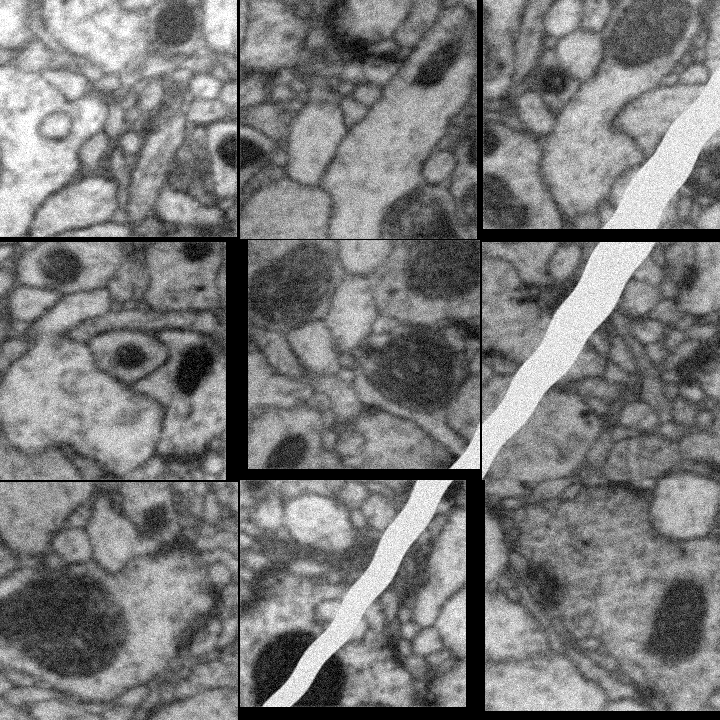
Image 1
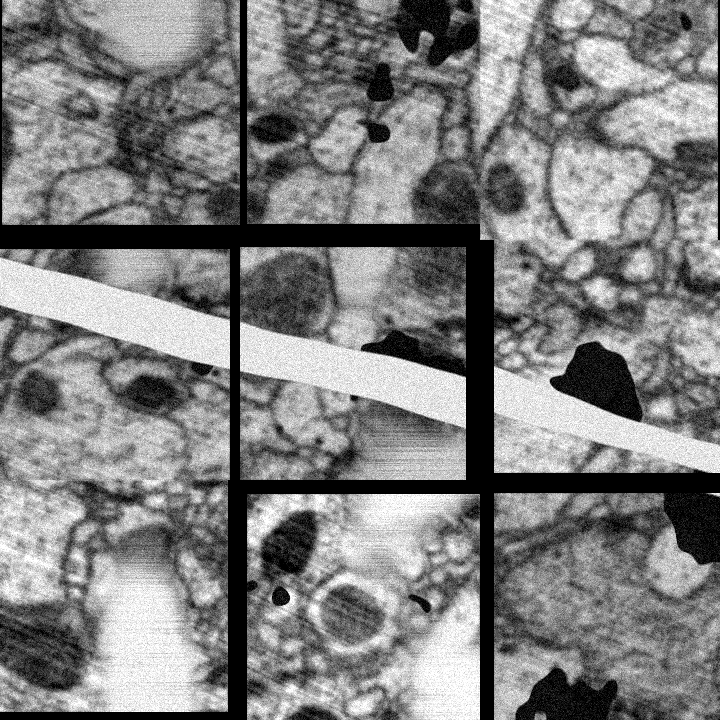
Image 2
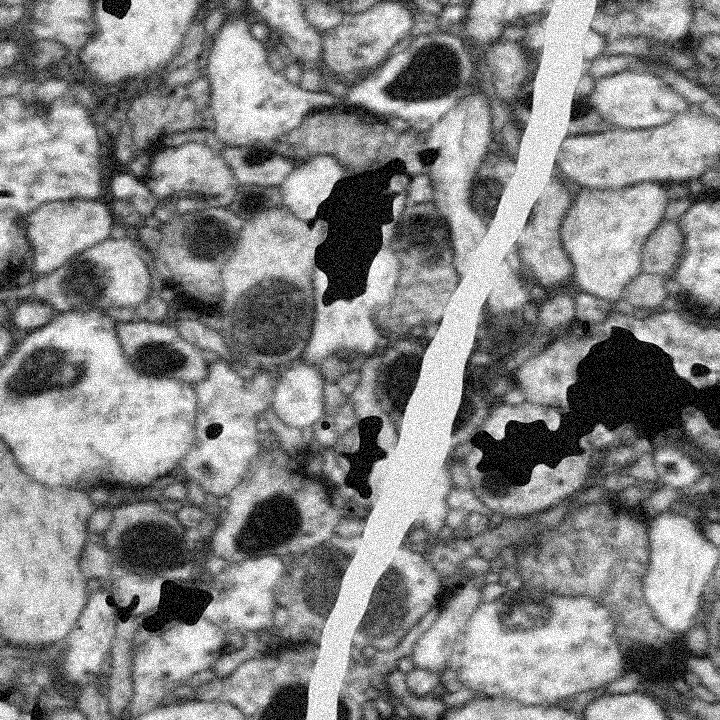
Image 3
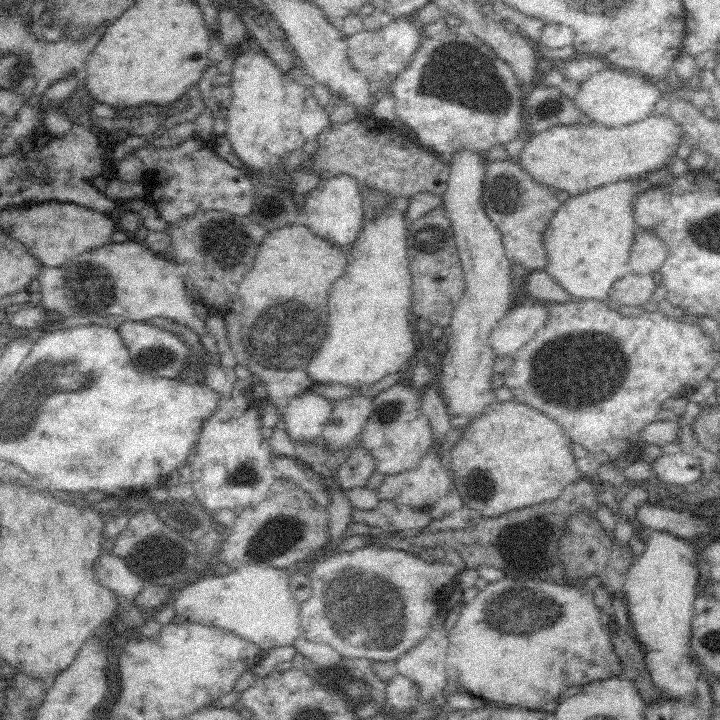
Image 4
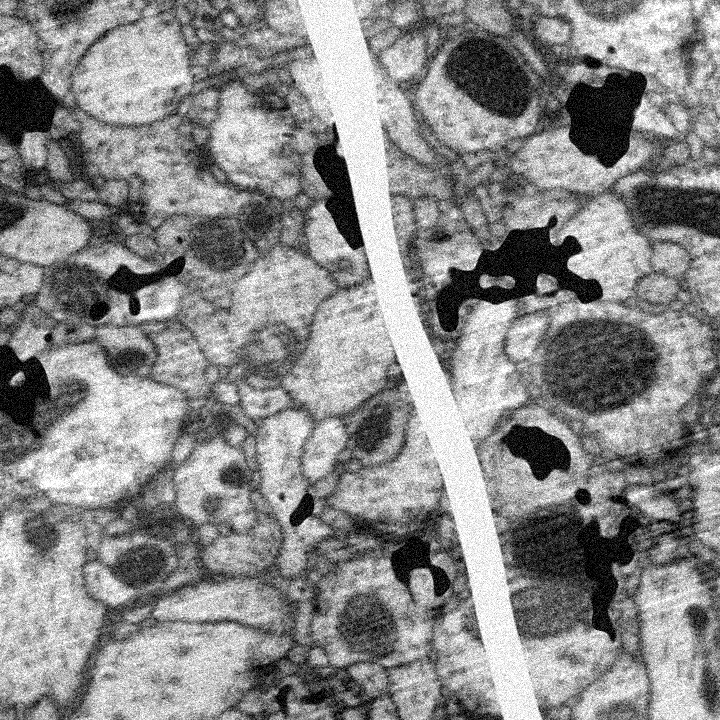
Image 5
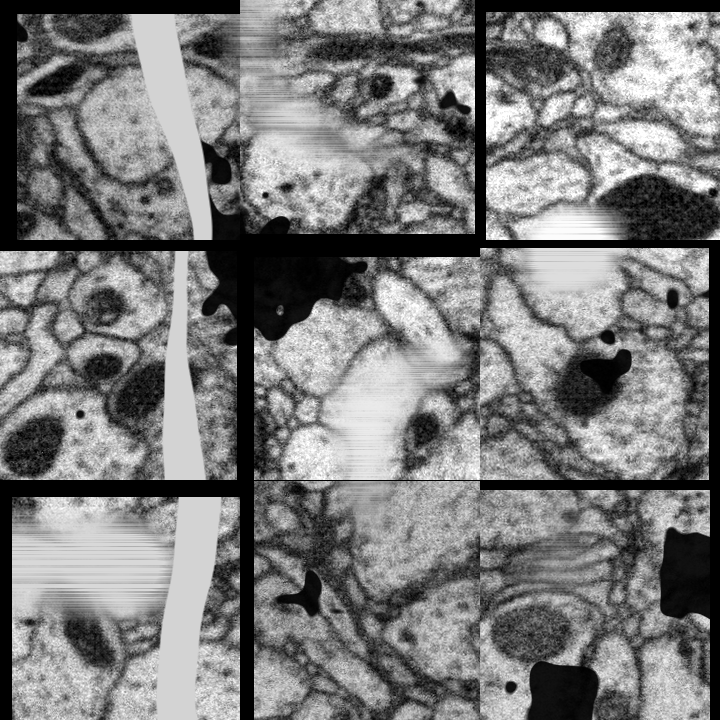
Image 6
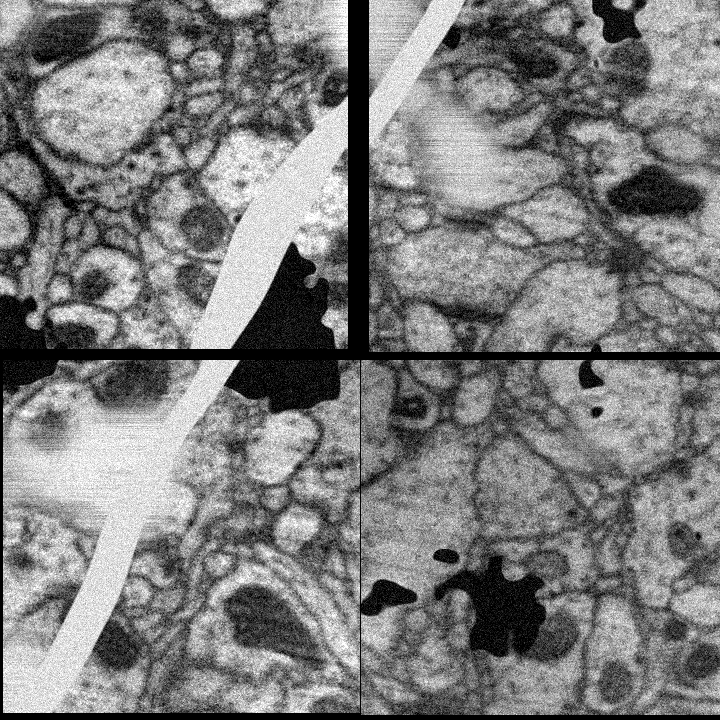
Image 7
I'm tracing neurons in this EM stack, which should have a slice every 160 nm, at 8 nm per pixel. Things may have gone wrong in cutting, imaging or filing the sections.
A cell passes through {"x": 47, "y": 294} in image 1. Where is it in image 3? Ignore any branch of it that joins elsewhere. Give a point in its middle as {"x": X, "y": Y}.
{"x": 31, "y": 316}

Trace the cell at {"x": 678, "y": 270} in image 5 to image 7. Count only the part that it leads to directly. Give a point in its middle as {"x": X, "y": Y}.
{"x": 700, "y": 296}

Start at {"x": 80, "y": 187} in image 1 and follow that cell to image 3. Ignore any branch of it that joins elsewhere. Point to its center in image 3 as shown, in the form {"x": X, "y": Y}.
{"x": 58, "y": 230}

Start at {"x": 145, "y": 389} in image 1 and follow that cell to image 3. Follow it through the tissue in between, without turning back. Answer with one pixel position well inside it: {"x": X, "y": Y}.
{"x": 226, "y": 445}

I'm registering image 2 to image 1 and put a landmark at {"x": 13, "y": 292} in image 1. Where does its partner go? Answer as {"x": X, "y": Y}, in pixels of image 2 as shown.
{"x": 25, "y": 330}

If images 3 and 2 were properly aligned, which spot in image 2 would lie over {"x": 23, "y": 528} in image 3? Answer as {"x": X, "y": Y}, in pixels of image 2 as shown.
{"x": 15, "y": 542}

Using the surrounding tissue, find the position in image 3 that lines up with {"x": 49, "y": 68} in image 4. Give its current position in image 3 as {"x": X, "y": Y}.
{"x": 33, "y": 63}

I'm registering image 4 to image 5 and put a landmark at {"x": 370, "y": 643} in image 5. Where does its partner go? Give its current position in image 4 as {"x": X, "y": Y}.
{"x": 376, "y": 641}

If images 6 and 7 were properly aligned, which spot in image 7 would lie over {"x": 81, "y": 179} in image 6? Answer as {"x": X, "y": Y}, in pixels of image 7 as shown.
{"x": 43, "y": 144}

